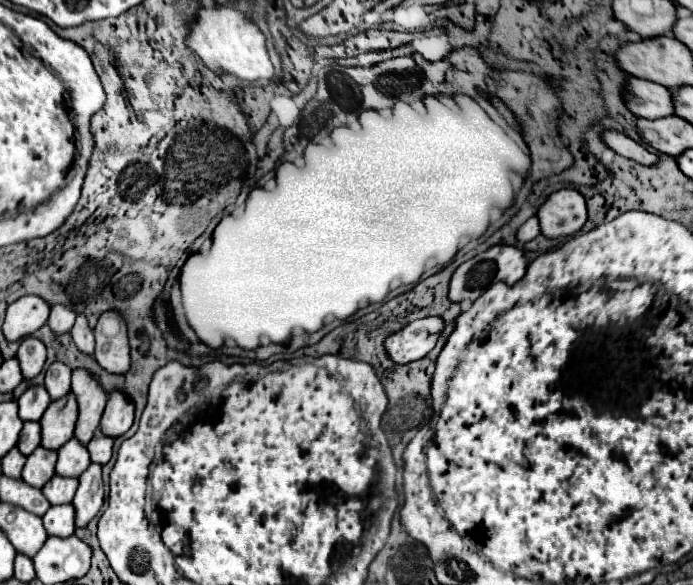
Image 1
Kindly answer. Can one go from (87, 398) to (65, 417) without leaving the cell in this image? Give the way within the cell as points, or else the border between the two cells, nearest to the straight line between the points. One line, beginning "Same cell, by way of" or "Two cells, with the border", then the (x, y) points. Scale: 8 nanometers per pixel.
Two cells, with the border (71, 391), (74, 393), (75, 399), (78, 403), (78, 419), (75, 425), (74, 437)

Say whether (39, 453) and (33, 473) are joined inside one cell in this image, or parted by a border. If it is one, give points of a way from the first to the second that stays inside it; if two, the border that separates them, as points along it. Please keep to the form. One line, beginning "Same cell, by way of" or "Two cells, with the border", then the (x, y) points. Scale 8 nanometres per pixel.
Same cell, by way of (37, 465)

